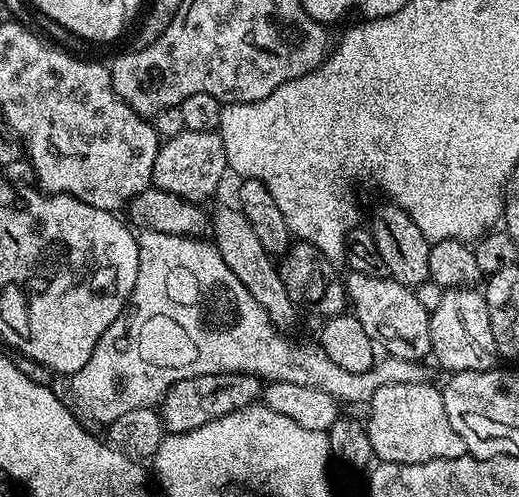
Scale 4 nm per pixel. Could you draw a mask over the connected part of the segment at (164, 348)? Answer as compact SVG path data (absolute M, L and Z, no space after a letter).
M147 230L138 235L138 240L139 263L137 264L137 284L133 288L131 297L128 298L123 313L120 314L117 320L113 320L113 324L109 324L109 328L101 336L101 340L97 340L97 348L93 348L93 356L89 356L89 361L86 362L85 368L81 368L70 379L71 390L75 393L76 400L97 421L109 424L113 420L117 420L117 416L125 416L125 412L134 412L137 408L145 408L146 406L154 407L163 401L163 393L173 384L177 384L189 376L209 376L210 374L254 374L256 378L266 380L268 383L292 381L294 384L312 386L315 389L320 389L321 392L328 393L339 404L344 404L344 402L370 403L375 387L380 385L381 382L381 378L378 378L376 375L377 373L354 374L353 372L345 372L345 368L340 368L338 364L333 364L333 360L329 360L329 356L325 356L322 346L318 344L303 347L290 346L279 335L282 333L277 329L275 323L268 319L265 308L261 308L261 304L257 304L257 300L253 298L248 290L237 288L236 283L232 279L230 268L224 262L219 261L218 257L213 256L210 249L208 249L209 251L203 250L198 237Z

